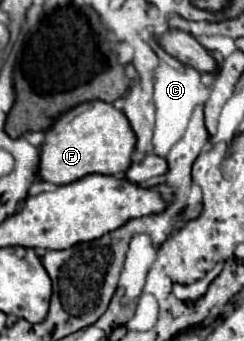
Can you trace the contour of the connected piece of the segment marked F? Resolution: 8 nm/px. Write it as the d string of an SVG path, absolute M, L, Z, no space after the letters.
M100 100L78 104L58 116L46 132L28 132L24 136L34 146L42 145L36 178L56 186L76 182L88 174L124 176L136 144L124 112Z

